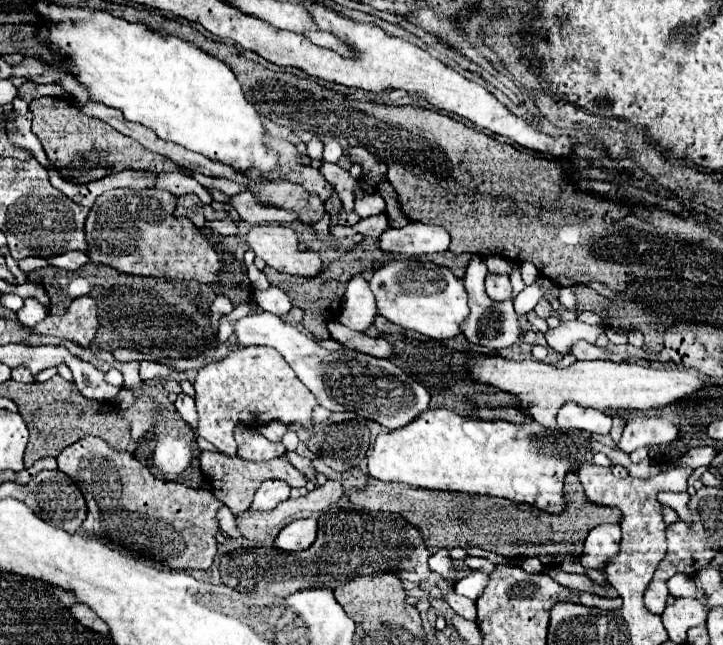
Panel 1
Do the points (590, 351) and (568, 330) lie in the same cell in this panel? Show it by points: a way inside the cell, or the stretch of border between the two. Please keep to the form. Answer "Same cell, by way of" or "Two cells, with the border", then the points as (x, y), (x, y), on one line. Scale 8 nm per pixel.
Two cells, with the border (569, 353), (570, 349), (574, 347), (574, 345), (578, 341), (584, 340), (588, 343), (595, 344)

